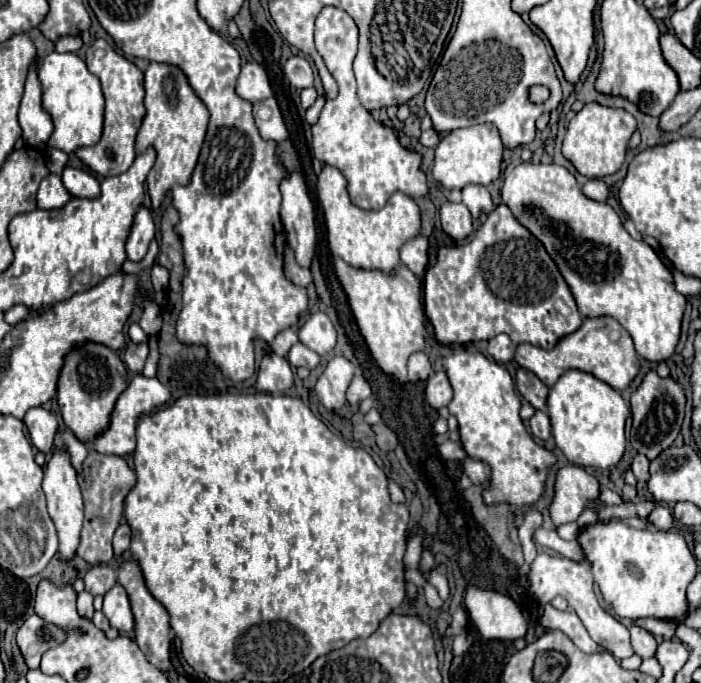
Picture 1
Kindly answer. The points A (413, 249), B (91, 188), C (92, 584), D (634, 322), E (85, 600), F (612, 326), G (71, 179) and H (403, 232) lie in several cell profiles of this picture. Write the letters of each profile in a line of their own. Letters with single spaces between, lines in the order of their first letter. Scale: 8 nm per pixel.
A
B G
C
D
E
F
H

